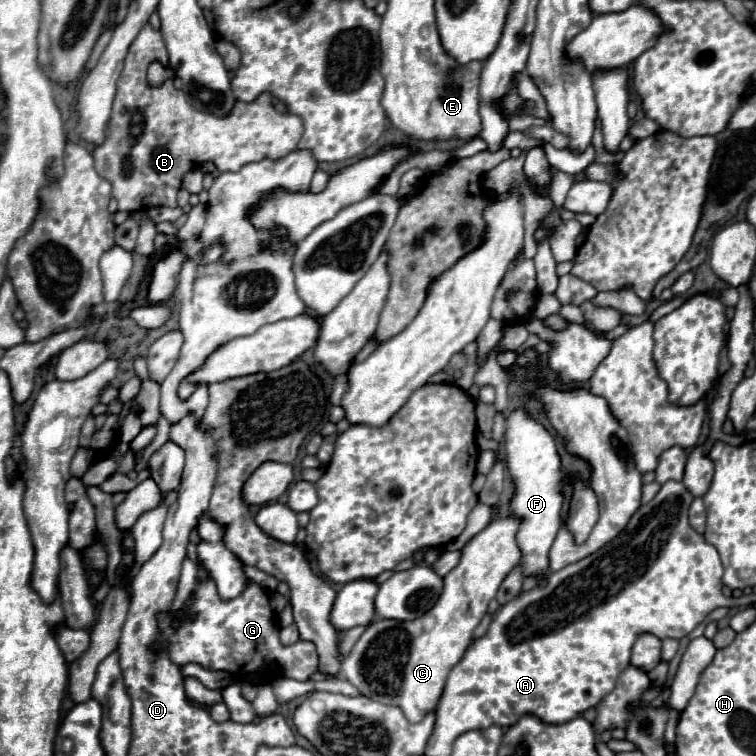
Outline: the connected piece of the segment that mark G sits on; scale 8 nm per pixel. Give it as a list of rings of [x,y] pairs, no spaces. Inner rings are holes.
[[[197,578],[195,590],[185,600],[185,604],[177,612],[159,612],[157,614],[159,624],[159,636],[157,640],[169,642],[169,658],[177,666],[185,666],[189,662],[195,662],[207,670],[223,670],[229,674],[241,674],[241,672],[281,672],[279,676],[293,678],[299,682],[307,682],[315,672],[319,672],[319,656],[313,642],[299,640],[291,646],[281,644],[279,640],[279,624],[275,618],[275,610],[271,608],[269,594],[265,588],[261,588],[257,582],[247,582],[245,590],[231,600],[221,600],[217,594],[217,588],[211,578]],[[173,622],[179,622],[177,628],[173,628]]]

